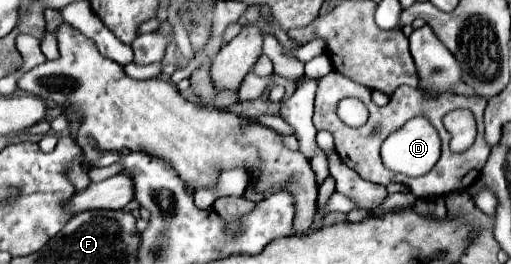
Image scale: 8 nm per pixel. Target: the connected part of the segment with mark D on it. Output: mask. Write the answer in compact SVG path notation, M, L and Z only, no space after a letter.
M425 117L411 119L405 127L391 133L381 147L387 169L407 177L419 177L433 169L439 161L441 139Z

